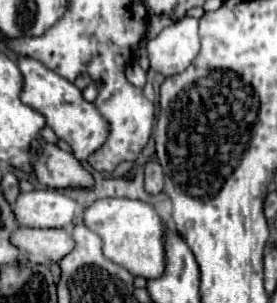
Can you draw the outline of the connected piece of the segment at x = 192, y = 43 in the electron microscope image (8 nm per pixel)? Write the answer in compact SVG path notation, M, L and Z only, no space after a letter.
M184 17L176 25L168 25L158 37L148 41L150 69L164 77L182 73L198 55L198 19Z

